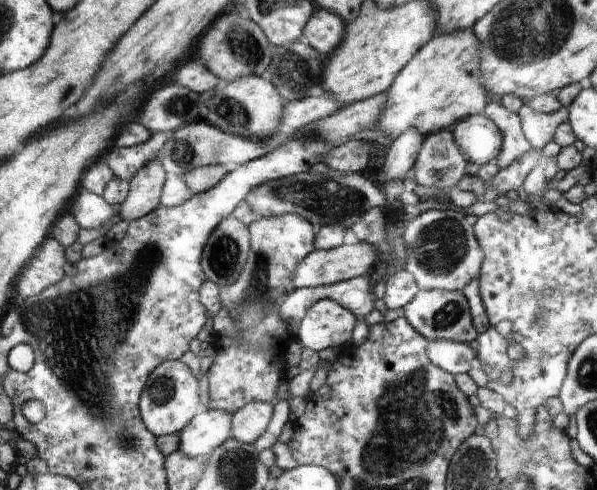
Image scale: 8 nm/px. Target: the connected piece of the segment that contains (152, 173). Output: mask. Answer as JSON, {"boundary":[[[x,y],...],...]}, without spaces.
{"boundary":[[[161,160],[151,162],[139,170],[139,174],[131,182],[132,188],[127,202],[120,206],[119,213],[123,219],[132,223],[163,205],[168,175]]]}

